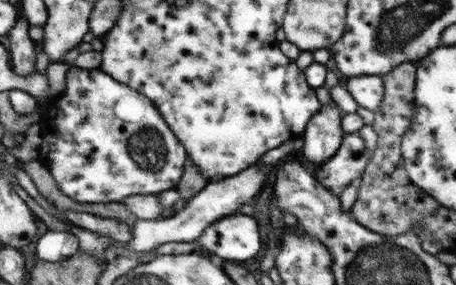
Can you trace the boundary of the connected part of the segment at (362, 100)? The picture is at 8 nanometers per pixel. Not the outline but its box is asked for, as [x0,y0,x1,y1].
[345,75,383,111]

